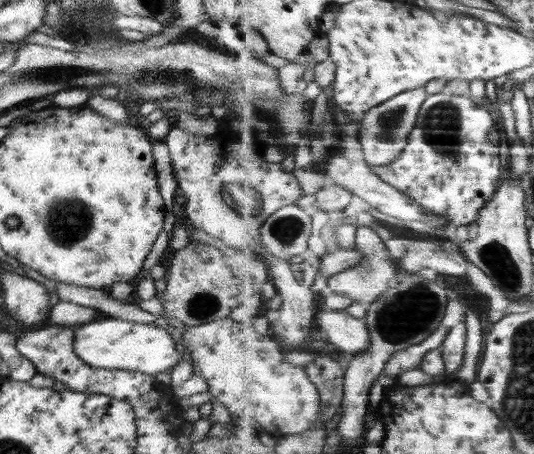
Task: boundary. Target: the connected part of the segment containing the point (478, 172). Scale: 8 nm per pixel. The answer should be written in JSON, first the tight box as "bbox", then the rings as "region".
{"bbox":[373,91,503,224],"region":[[[444,91],[430,95],[421,109],[417,128],[413,130],[409,146],[403,155],[389,166],[373,168],[385,182],[397,187],[401,193],[450,220],[451,224],[477,224],[482,210],[493,201],[503,183],[503,158],[501,158],[501,132],[496,119],[484,105],[478,105],[465,95]]]}

